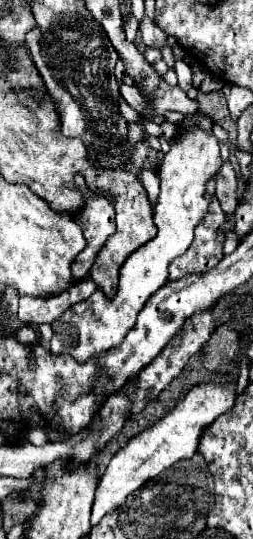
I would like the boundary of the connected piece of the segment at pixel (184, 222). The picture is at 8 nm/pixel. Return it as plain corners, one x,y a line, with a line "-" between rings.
191,117
185,119
183,137
173,141
159,167
161,193
153,215
153,221
159,229
157,237
133,251
133,255
123,263
115,299
109,301
101,291
95,291
87,301
75,303
59,319
53,321
51,353
69,353
79,363
85,363
89,357
123,343
123,337
135,325
135,319
147,303
147,297
151,297
169,281
169,263
189,249
193,241
193,229
205,217
209,207
209,203
203,199
205,183
217,173
221,163
219,141
213,139
213,135
209,135
205,129
195,129
195,121
191,121

